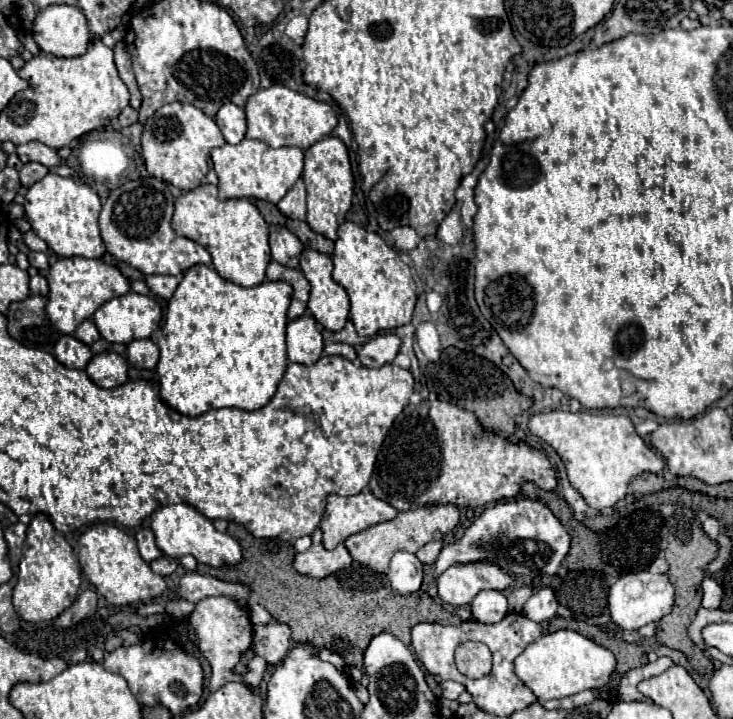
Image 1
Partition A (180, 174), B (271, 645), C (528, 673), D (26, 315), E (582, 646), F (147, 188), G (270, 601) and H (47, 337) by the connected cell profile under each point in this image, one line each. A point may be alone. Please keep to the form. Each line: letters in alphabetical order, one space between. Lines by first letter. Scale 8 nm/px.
A
B
C E
D H
F
G

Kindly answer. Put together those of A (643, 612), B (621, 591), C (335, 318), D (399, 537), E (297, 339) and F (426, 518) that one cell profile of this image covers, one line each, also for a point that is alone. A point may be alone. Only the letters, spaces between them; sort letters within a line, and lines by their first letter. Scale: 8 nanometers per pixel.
A B
C
D F
E

